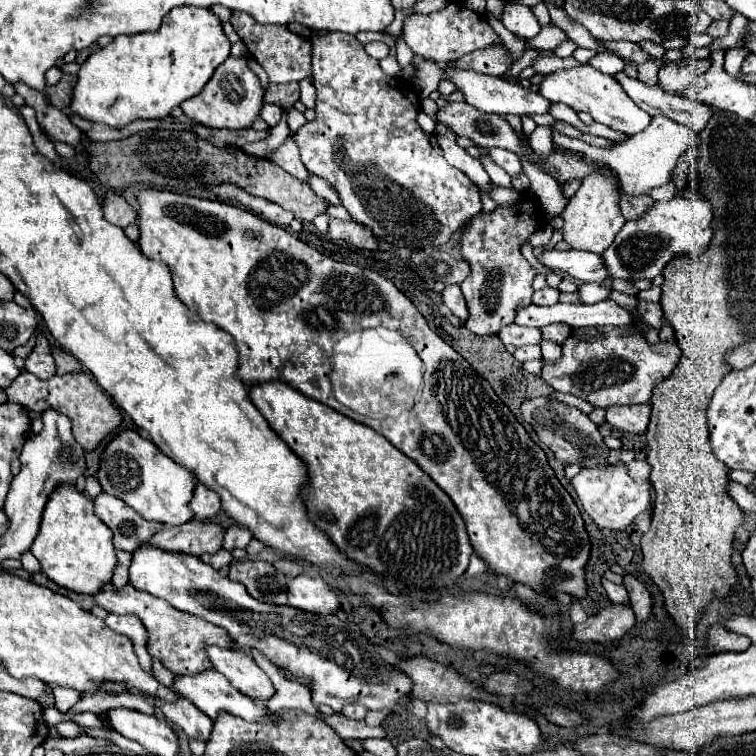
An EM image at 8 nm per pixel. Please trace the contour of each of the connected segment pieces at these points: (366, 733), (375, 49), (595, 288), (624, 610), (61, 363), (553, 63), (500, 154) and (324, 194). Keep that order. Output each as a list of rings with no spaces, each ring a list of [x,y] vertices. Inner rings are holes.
[[[322,715],[322,719],[326,721],[326,725],[330,725],[342,739],[374,739],[374,737],[380,737],[384,739],[386,733],[382,727],[370,727],[366,725],[366,721],[354,721],[354,719],[348,719],[348,717],[342,717],[342,715]]]
[[[378,41],[368,43],[364,49],[366,49],[366,53],[370,53],[374,59],[384,59],[384,57],[388,57],[388,45],[378,43]]]
[[[586,283],[578,289],[582,303],[596,303],[596,301],[604,301],[608,297],[608,287],[612,285],[594,285],[594,283]]]
[[[610,605],[598,615],[588,617],[584,623],[572,627],[572,639],[582,643],[600,643],[620,639],[630,627],[634,627],[634,611],[630,605]]]
[[[54,347],[54,349],[52,349],[52,355],[54,355],[54,359],[56,359],[58,375],[66,375],[66,373],[78,373],[78,371],[82,371],[82,365],[80,365],[68,351]]]
[[[554,53],[548,55],[548,57],[538,57],[538,59],[534,61],[534,69],[536,69],[536,73],[540,73],[540,75],[554,73],[554,71],[566,69],[566,67],[578,67],[578,65],[580,65],[580,63],[578,63],[574,57],[560,59],[560,57],[556,57]]]
[[[488,149],[488,153],[490,153],[492,161],[496,165],[500,165],[510,177],[518,177],[518,175],[524,173],[520,159],[512,151],[506,151],[506,149]]]
[[[312,175],[312,177],[308,179],[308,185],[314,189],[316,195],[320,195],[322,199],[326,199],[330,205],[340,205],[340,201],[338,201],[338,193],[336,193],[336,189],[334,189],[328,181],[324,181],[324,179]]]

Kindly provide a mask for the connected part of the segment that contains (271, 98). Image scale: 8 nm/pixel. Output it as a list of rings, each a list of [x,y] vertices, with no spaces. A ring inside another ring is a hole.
[[[286,83],[286,85],[268,85],[266,103],[276,103],[282,109],[292,109],[294,103],[300,99],[300,87],[298,83]]]

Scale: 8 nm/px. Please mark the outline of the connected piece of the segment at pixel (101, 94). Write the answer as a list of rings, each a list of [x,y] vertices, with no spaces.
[[[178,7],[172,9],[160,31],[138,33],[138,35],[118,35],[110,45],[92,53],[78,71],[78,83],[72,93],[70,109],[84,119],[106,123],[110,127],[122,127],[136,119],[160,119],[170,115],[170,111],[182,101],[198,95],[202,87],[210,81],[216,67],[230,57],[232,43],[222,31],[222,21],[210,9],[198,7]]]

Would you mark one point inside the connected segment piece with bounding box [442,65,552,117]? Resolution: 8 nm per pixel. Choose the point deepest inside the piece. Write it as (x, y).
(489, 94)

